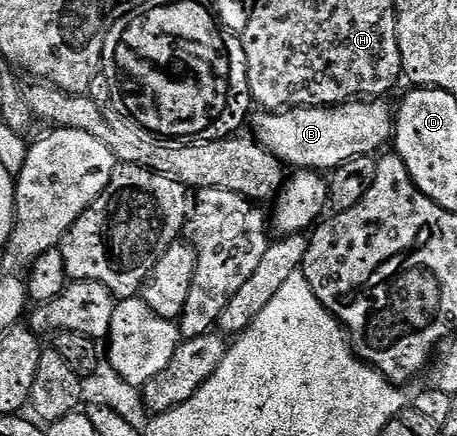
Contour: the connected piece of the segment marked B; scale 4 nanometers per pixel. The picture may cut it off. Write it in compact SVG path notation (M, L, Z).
M351 100L341 106L300 106L281 112L258 112L252 134L287 167L332 172L349 158L377 155L383 149L381 146L391 141L396 114L384 103L382 100Z

